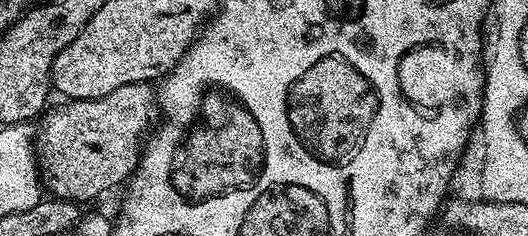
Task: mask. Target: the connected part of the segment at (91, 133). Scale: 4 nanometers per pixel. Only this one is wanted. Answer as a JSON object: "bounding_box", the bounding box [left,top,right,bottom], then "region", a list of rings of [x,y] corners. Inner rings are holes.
{"bounding_box":[35,82,155,204],"region":[[[148,82],[123,84],[123,88],[115,88],[115,92],[102,98],[65,100],[60,104],[62,106],[55,107],[53,111],[50,109],[40,119],[41,127],[38,125],[35,130],[35,153],[44,189],[54,198],[68,198],[81,204],[84,198],[97,198],[112,186],[128,183],[137,168],[143,139],[151,130],[149,117],[155,114],[154,87]]]}

